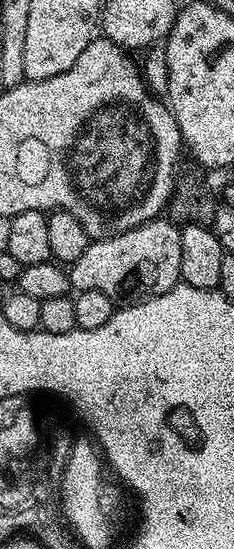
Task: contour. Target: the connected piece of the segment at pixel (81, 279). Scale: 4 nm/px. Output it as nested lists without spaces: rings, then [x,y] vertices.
[[[166,217],[141,224],[113,238],[88,241],[85,252],[70,263],[71,285],[76,291],[100,290],[105,296],[119,300],[122,294],[154,296],[164,294],[180,285],[181,236],[180,227]]]

